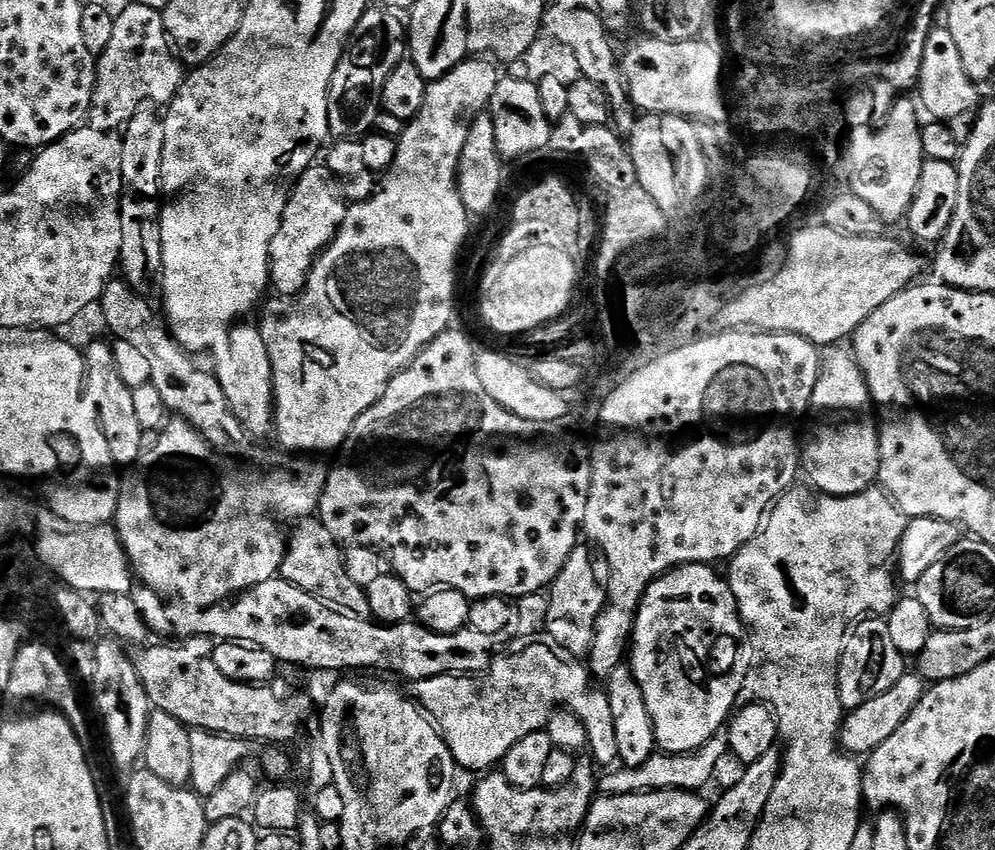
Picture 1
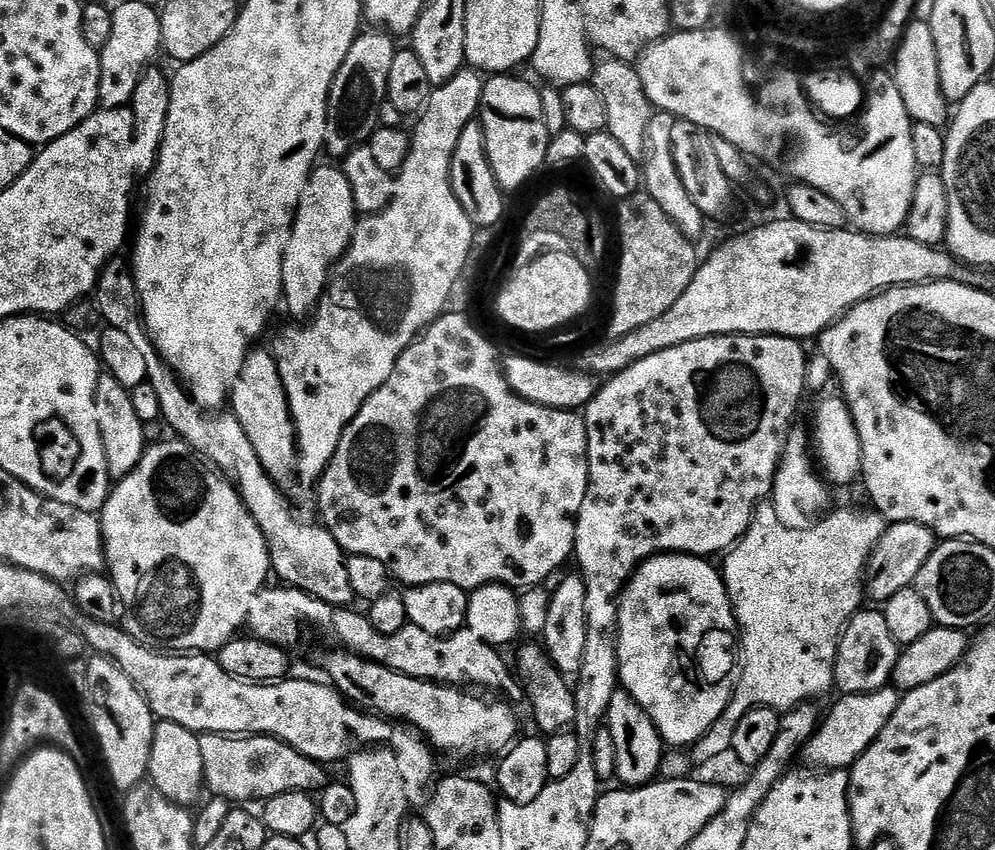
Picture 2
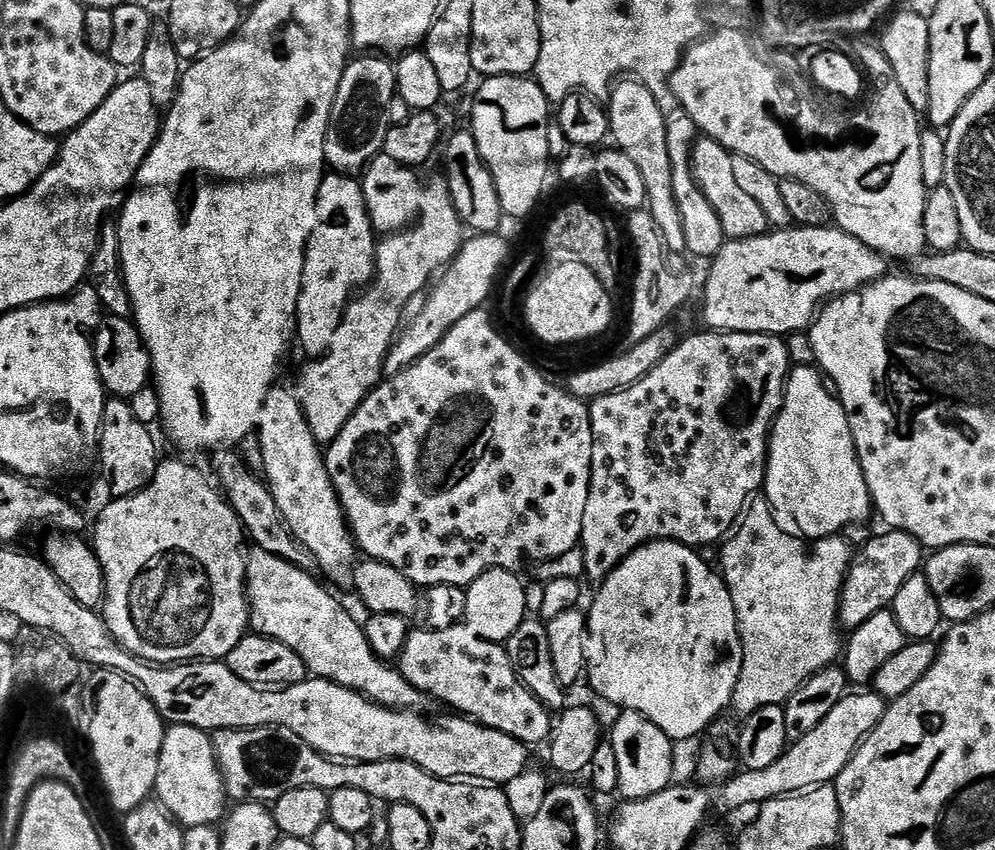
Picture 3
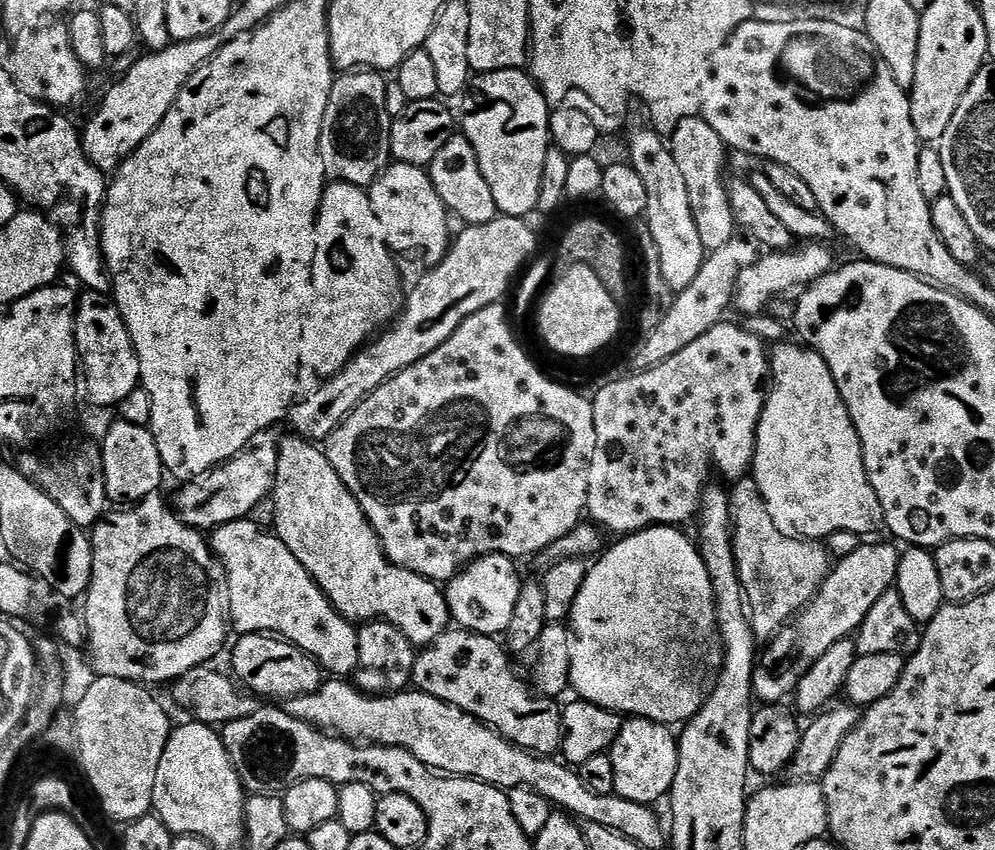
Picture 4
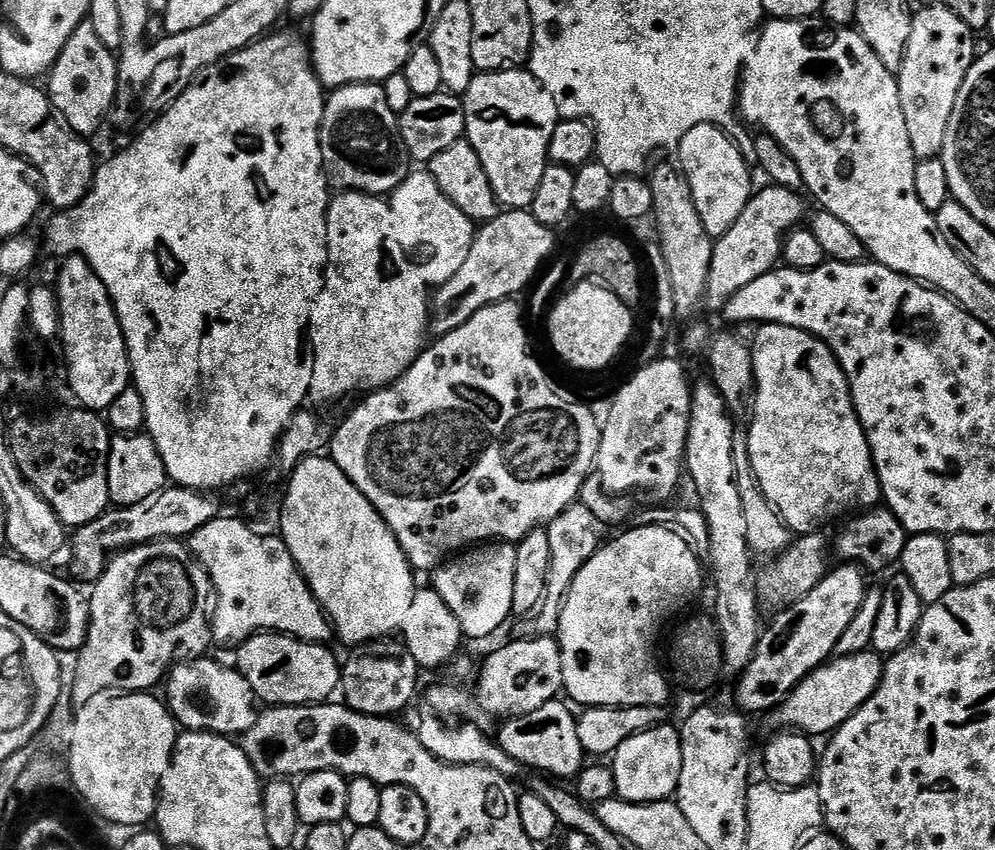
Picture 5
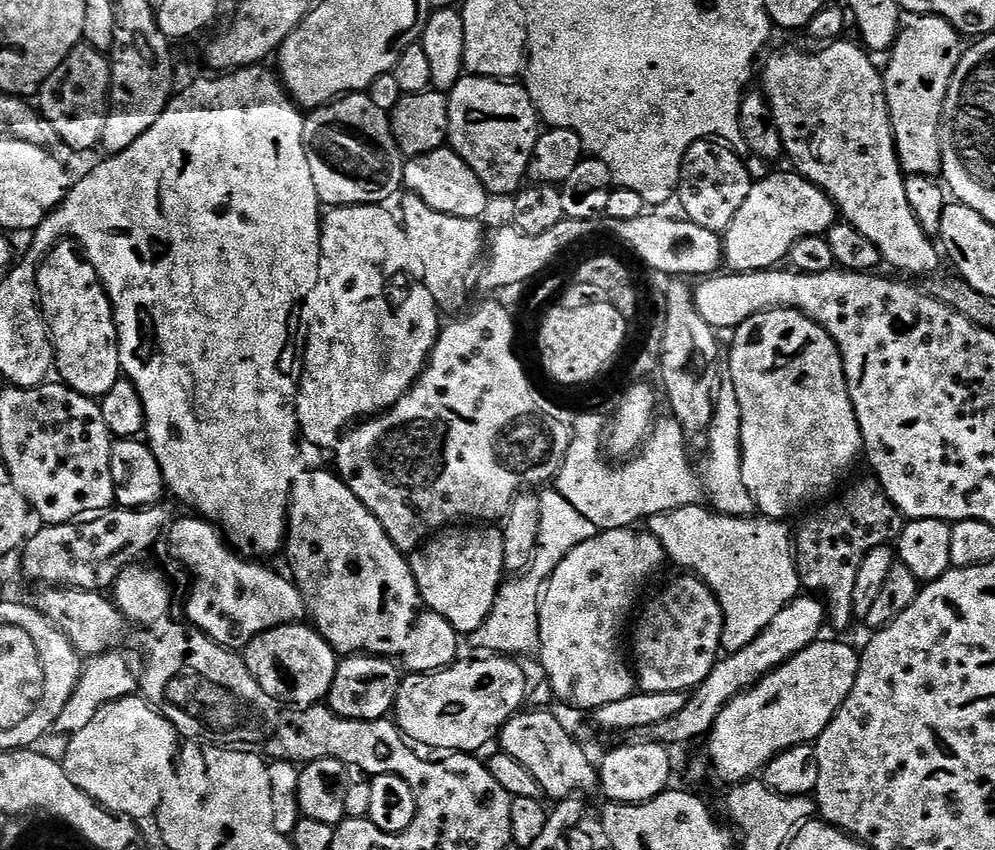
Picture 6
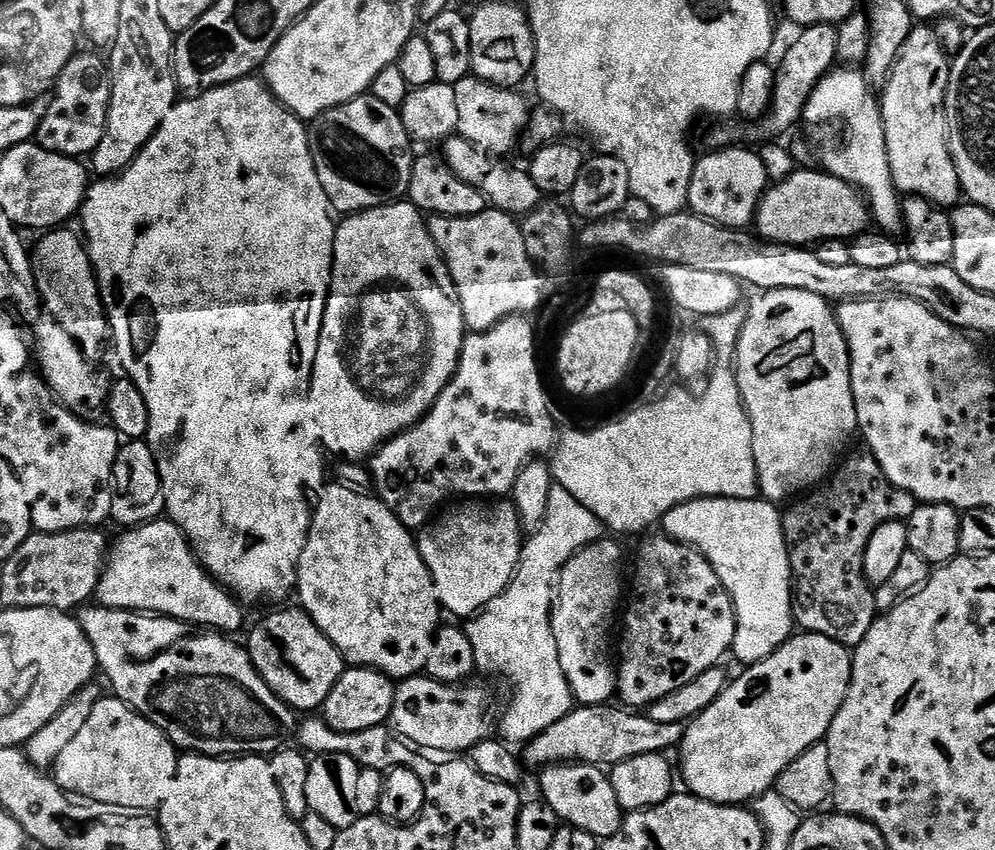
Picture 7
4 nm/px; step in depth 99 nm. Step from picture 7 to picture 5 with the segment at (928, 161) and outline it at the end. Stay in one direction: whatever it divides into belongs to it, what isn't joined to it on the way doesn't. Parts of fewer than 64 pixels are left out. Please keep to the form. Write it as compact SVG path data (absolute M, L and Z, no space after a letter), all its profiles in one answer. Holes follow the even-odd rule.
M925 6L912 18L910 42L906 48L904 62L900 67L900 97L902 98L902 114L906 114L906 130L910 130L910 142L917 161L937 159L944 151L946 130L950 126L950 118L954 114L954 106L958 102L958 94L970 66L976 61L977 33L954 10Z

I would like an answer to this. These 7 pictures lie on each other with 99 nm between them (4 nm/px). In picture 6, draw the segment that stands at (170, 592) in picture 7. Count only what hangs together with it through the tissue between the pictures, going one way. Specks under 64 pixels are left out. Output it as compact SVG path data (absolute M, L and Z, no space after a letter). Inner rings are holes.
M192 514L179 520L169 527L166 544L168 540L169 554L192 571L187 620L191 627L199 628L223 648L243 650L258 634L305 619L302 594L287 575L279 576L274 569L263 568L263 563L237 554L209 521Z

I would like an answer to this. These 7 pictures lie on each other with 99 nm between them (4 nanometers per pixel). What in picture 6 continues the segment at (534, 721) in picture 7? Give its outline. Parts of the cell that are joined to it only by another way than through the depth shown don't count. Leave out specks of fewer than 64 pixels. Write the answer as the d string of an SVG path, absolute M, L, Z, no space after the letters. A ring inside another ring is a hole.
M549 490L548 493L543 493L542 503L544 506L544 529L540 532L540 546L532 559L530 567L519 578L512 578L516 580L509 579L501 587L500 596L496 599L496 605L492 608L492 613L488 616L487 622L474 633L475 639L480 639L481 646L489 648L489 653L503 654L508 658L524 658L527 652L532 652L536 647L541 647L542 609L546 604L546 582L552 579L552 575L556 573L556 567L568 555L571 548L576 548L582 542L594 538L598 531L594 522L590 522L590 518L584 518L560 492Z

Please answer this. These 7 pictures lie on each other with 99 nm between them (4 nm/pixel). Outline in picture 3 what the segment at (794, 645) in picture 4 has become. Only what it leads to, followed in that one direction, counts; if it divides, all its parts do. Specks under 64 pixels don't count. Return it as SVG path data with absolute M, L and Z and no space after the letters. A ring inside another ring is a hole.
M896 529L884 532L873 535L872 540L861 545L853 555L843 590L840 592L838 618L841 625L846 626L845 629L854 629L875 613L885 611L892 604L906 578L915 575L923 563L923 547L912 535Z

